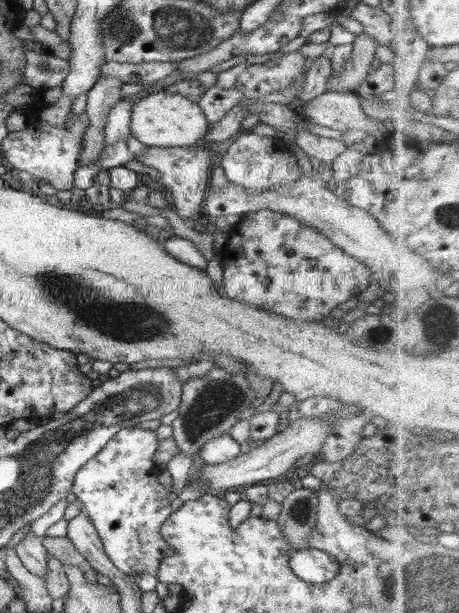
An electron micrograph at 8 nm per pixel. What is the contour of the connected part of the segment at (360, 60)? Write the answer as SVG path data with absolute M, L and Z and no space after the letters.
M364 33L355 37L354 49L340 74L332 73L328 78L328 92L355 92L368 77L382 56L380 45L374 37Z

